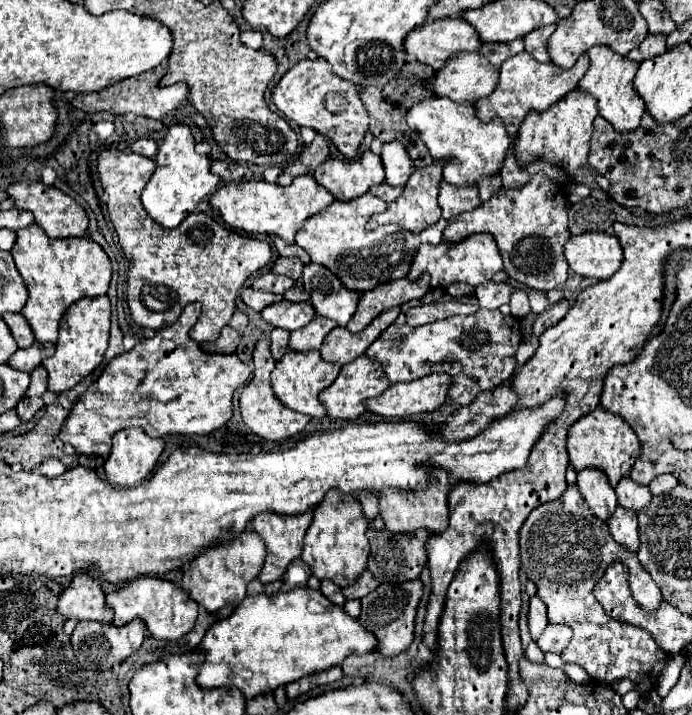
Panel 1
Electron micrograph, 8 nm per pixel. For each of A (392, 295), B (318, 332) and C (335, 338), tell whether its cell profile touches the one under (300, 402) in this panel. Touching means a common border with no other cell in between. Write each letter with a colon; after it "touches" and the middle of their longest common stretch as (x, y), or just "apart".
A: apart
B: touches (303, 351)
C: touches (325, 359)

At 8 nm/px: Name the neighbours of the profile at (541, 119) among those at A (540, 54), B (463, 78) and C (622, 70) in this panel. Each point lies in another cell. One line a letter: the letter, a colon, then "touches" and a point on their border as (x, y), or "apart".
A: apart
B: apart
C: touches (592, 96)

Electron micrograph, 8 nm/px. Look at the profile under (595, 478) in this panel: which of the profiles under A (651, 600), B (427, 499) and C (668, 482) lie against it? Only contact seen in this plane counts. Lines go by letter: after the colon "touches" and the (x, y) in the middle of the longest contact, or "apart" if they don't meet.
A: touches (588, 506)
B: apart
C: apart

